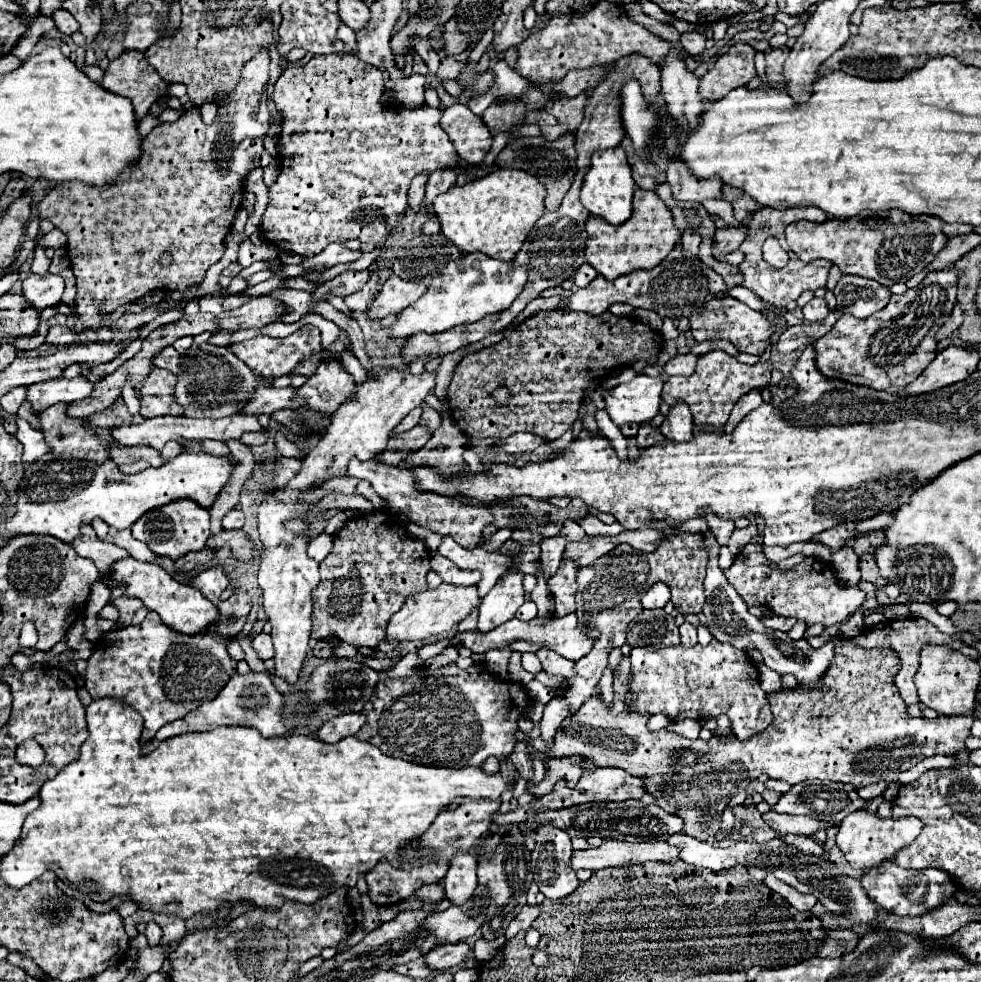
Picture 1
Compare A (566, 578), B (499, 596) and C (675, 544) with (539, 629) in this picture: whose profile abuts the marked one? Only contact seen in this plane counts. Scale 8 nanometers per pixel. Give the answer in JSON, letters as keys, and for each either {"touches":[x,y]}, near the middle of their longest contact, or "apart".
{"A":{"touches":[564,615]},"B":{"touches":[495,627]},"C":{"touches":[586,629]}}

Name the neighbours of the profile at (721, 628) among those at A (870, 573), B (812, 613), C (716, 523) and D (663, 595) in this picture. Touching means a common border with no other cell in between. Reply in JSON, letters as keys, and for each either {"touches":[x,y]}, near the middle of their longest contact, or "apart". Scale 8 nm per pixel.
{"A":"apart","B":{"touches":[735,590]},"C":{"touches":[715,537]},"D":"apart"}

